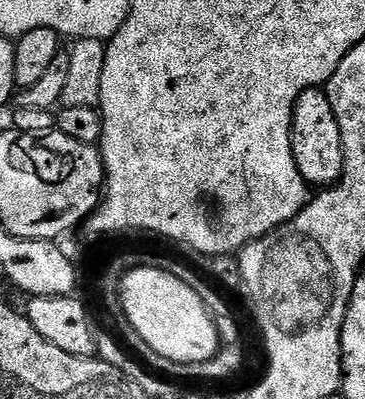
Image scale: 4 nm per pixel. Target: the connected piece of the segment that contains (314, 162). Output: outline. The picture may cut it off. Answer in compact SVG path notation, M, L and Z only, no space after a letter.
M310 87L301 93L301 97L297 97L297 105L293 109L291 144L293 161L297 161L301 177L312 188L334 187L342 179L345 153L341 141L341 129L337 125L333 105L329 105L329 97L323 87Z

